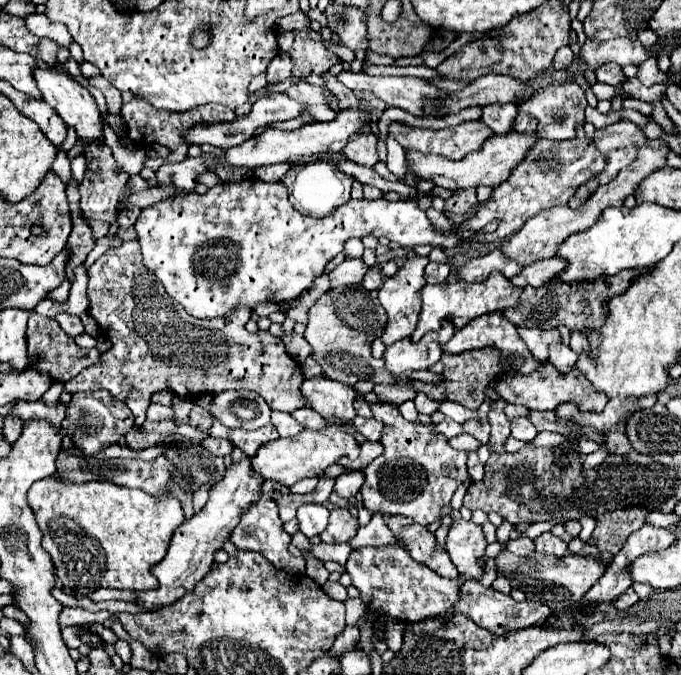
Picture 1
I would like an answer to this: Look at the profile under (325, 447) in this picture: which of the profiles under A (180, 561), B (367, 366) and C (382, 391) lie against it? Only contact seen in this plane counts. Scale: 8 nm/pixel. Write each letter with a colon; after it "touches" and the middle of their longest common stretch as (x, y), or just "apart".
A: touches (255, 470)
B: apart
C: apart

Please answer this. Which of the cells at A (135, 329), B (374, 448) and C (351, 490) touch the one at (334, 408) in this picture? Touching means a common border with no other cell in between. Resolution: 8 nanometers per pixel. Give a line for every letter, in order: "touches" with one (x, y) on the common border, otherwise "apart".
A: touches (303, 394)
B: apart
C: apart

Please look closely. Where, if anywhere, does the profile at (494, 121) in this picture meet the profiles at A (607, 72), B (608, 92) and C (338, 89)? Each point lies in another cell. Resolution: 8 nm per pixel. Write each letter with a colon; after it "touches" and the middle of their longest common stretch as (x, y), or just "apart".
A: apart
B: apart
C: apart

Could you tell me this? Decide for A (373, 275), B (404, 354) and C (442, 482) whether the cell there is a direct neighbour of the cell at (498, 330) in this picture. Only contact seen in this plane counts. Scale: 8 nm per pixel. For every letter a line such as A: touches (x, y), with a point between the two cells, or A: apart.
A: apart
B: touches (447, 341)
C: apart

